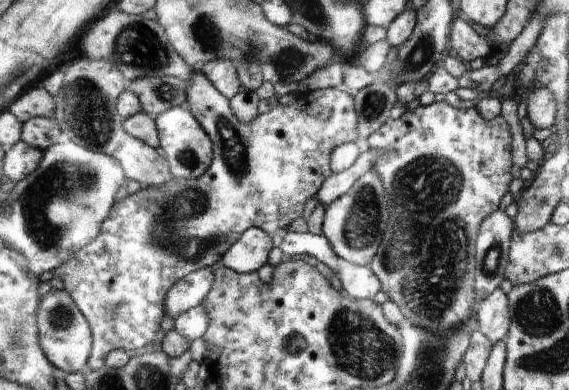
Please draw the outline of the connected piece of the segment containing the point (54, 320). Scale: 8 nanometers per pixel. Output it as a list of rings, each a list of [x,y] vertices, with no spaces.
[[[53,291],[43,301],[43,309],[39,313],[41,333],[43,333],[43,349],[47,349],[47,357],[65,373],[87,371],[90,365],[91,349],[93,349],[93,329],[87,315],[77,311],[73,297],[67,291]]]

